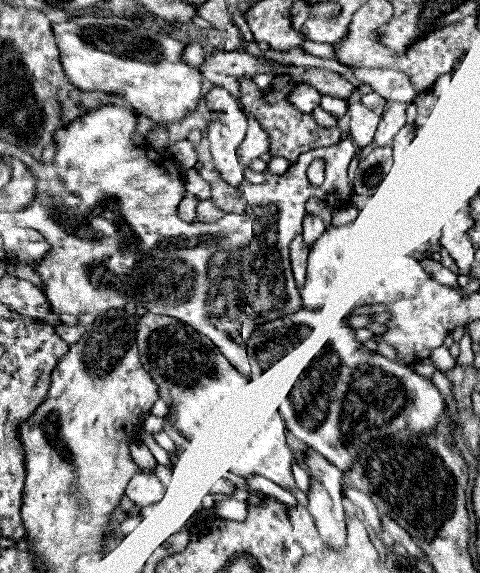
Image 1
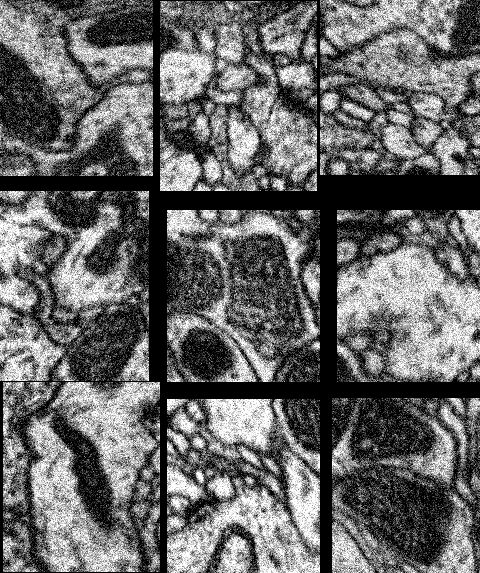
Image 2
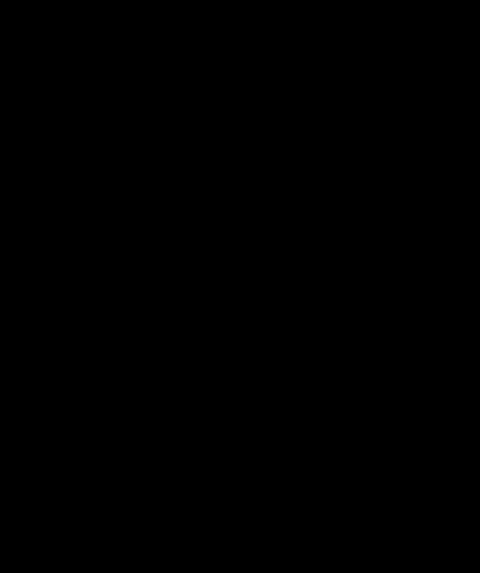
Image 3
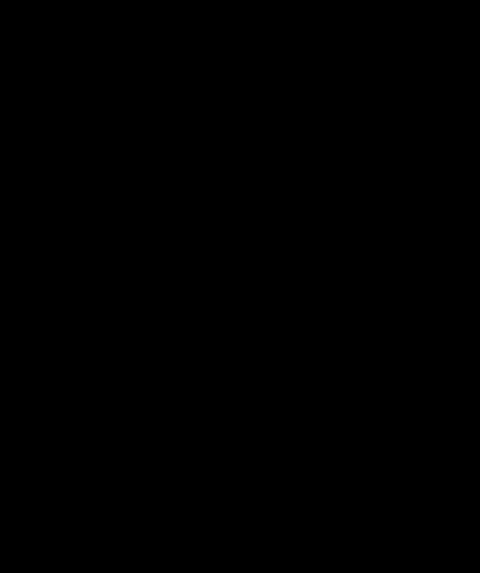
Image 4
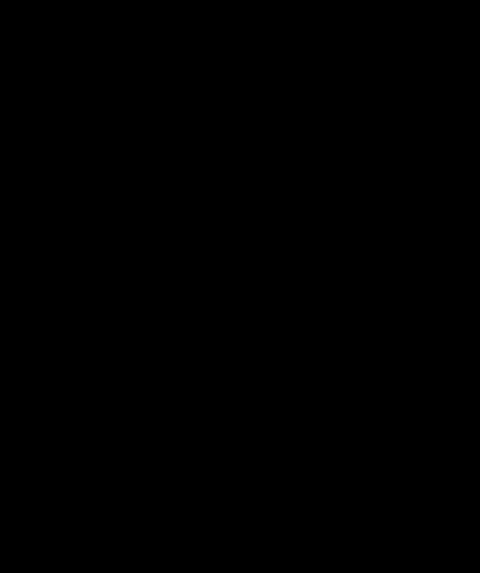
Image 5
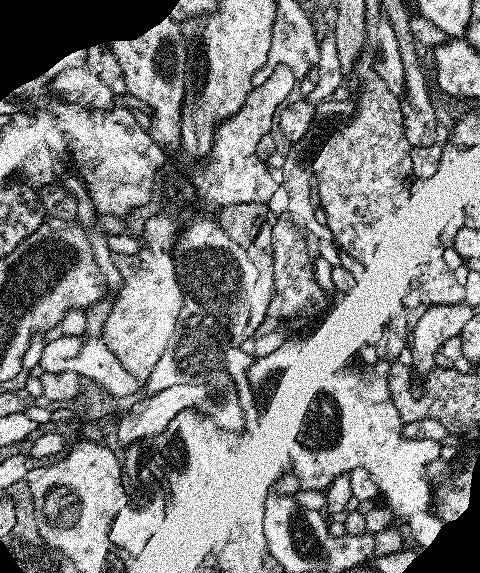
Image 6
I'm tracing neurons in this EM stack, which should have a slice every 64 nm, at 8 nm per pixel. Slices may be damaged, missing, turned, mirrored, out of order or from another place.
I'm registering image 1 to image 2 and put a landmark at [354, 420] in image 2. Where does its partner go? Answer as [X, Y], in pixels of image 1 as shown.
[346, 394]

